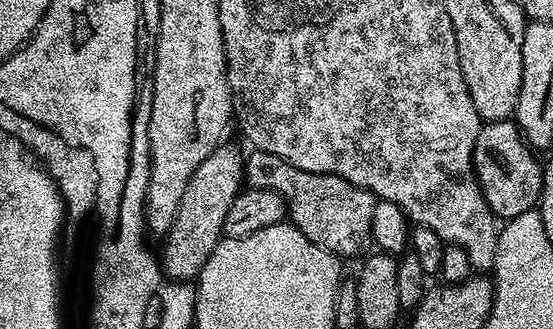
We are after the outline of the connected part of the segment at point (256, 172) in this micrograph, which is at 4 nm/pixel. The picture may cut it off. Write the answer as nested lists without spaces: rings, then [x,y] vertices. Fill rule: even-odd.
[[[258,150],[246,153],[243,175],[250,187],[273,190],[283,196],[283,201],[287,203],[287,216],[290,223],[294,224],[297,230],[301,230],[301,234],[305,234],[309,242],[329,250],[334,256],[340,258],[368,251],[372,243],[373,206],[377,199],[369,190],[340,176],[313,174],[309,170],[301,170],[277,158],[277,154]]]

